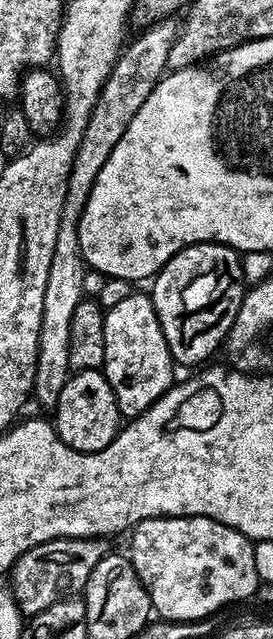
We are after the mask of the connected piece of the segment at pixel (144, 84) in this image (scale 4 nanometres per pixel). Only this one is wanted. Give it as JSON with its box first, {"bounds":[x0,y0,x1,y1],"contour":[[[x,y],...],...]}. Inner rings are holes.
{"bounds":[32,18,178,409],"contour":[[[175,18],[161,19],[160,22],[141,30],[140,36],[136,40],[133,38],[125,46],[110,77],[102,85],[86,133],[82,135],[82,145],[78,145],[76,150],[72,172],[68,178],[66,201],[62,205],[58,221],[58,241],[54,241],[54,257],[50,257],[50,273],[46,277],[46,297],[42,297],[42,329],[38,337],[38,357],[32,386],[34,399],[48,409],[55,408],[62,393],[62,385],[66,385],[72,371],[70,320],[74,317],[74,309],[78,309],[81,299],[86,295],[84,291],[86,264],[82,257],[82,249],[78,245],[80,218],[86,209],[90,189],[94,189],[94,181],[98,181],[98,173],[102,173],[102,165],[106,165],[110,153],[114,153],[114,145],[118,145],[122,133],[126,133],[126,125],[134,121],[134,113],[142,109],[142,101],[150,97],[152,90],[160,84],[168,71],[170,45],[174,45],[177,30],[178,23]]]}

